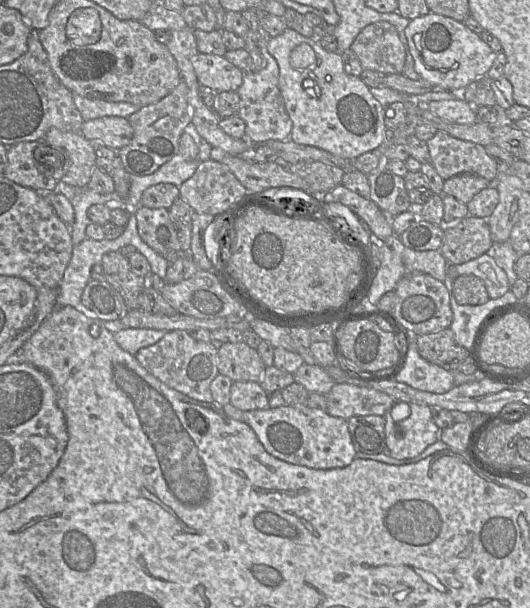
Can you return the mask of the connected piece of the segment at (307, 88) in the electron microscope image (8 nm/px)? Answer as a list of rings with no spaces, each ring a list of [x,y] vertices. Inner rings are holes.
[[[291,28],[271,37],[267,50],[279,67],[278,86],[293,123],[290,140],[318,147],[346,160],[354,160],[385,142],[383,106],[360,76],[345,71],[340,53],[326,51],[319,43]],[[301,43],[308,44],[316,54],[316,61],[311,67],[295,68],[290,63],[291,51]]]

